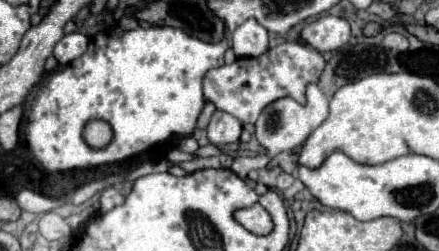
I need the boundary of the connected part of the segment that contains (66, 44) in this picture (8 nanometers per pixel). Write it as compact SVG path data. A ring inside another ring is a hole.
M74 31L74 33L68 33L64 35L56 47L54 47L54 57L58 59L58 63L62 65L68 65L70 61L78 59L80 55L84 55L84 51L88 49L88 37Z

